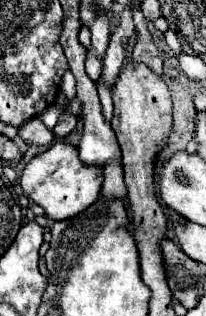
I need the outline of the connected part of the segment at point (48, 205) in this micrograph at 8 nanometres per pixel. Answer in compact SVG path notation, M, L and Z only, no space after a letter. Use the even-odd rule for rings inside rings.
M54 141L50 149L32 157L22 171L20 185L22 191L40 207L44 207L46 217L52 221L66 221L86 207L90 207L98 195L102 185L102 169L88 169L88 165L80 165L76 157L76 147L64 141Z

